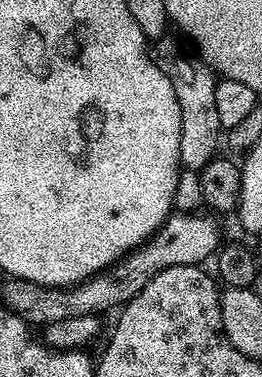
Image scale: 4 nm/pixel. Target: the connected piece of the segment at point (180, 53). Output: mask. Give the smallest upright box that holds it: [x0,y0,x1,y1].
[154,35,222,171]

